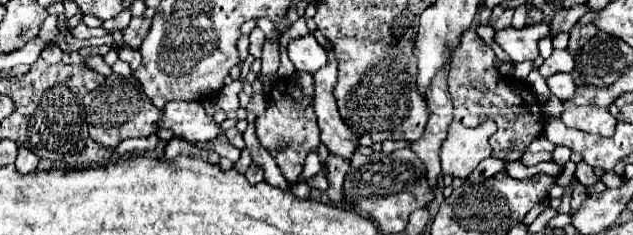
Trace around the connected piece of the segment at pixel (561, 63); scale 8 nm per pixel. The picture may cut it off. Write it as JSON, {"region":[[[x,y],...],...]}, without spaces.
{"region":[[[553,49],[551,57],[545,59],[545,63],[539,67],[539,73],[545,79],[555,73],[571,73],[571,71],[573,71],[573,55],[567,49],[563,49],[563,51]]]}

